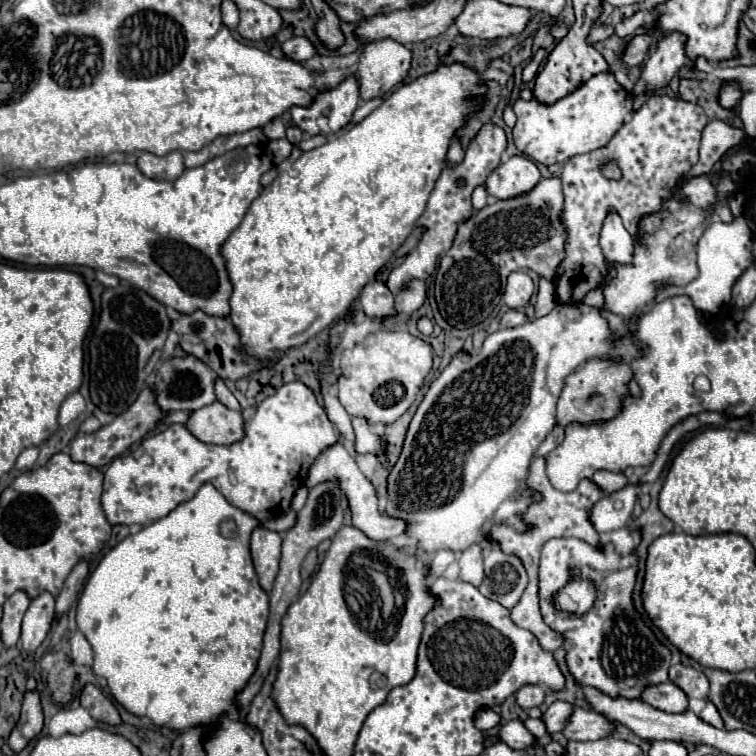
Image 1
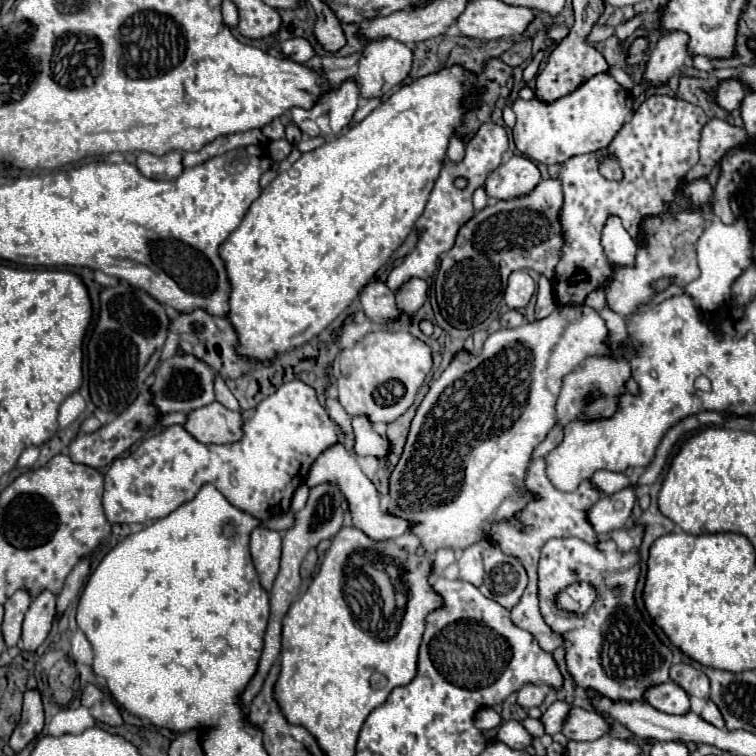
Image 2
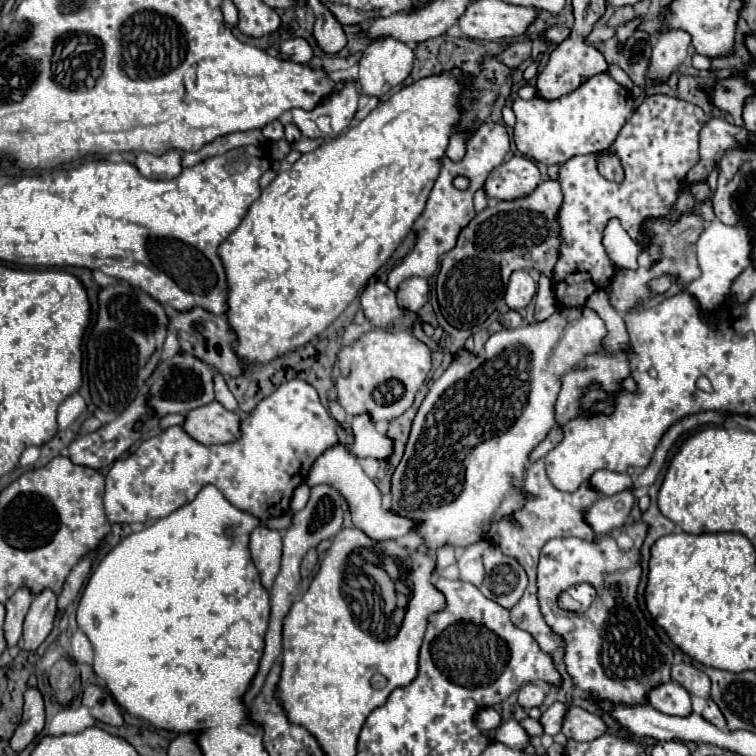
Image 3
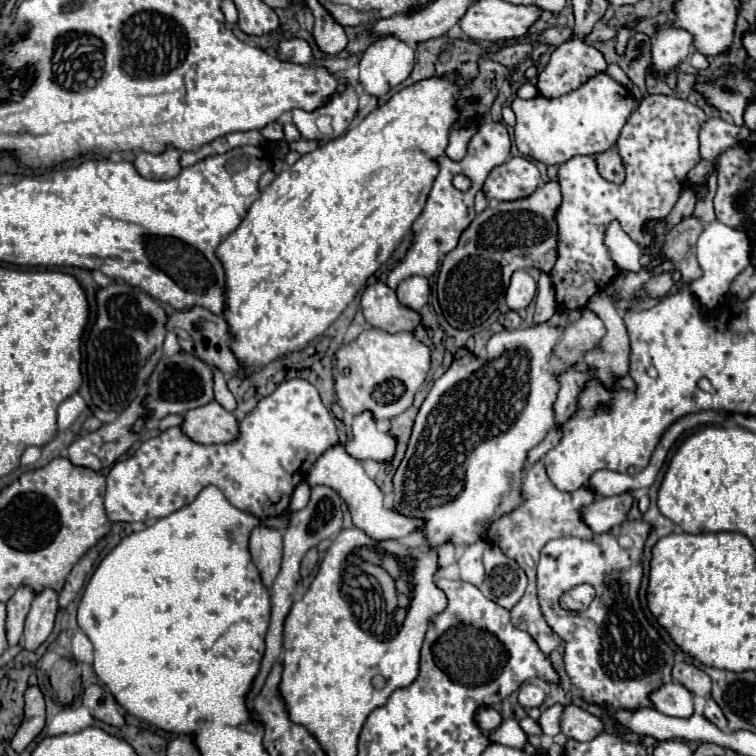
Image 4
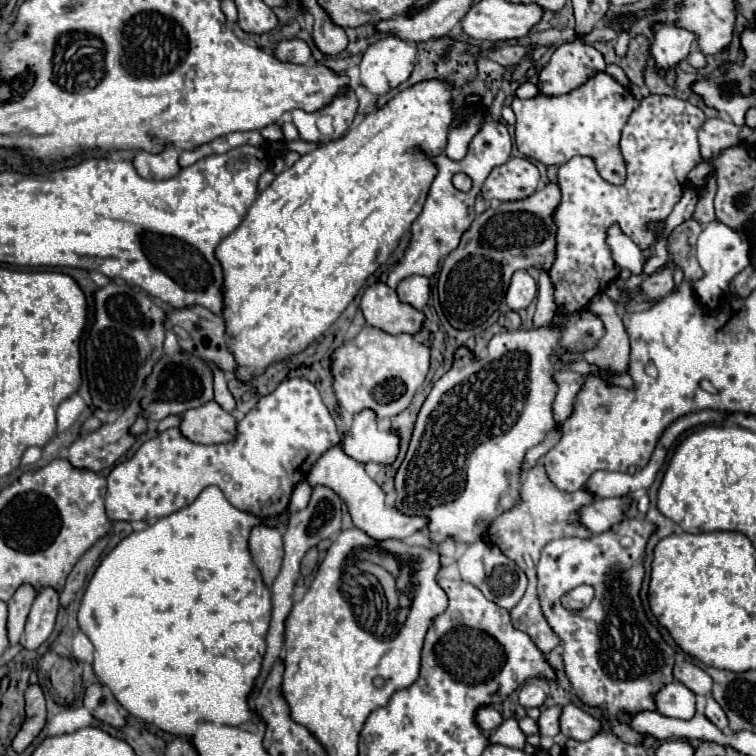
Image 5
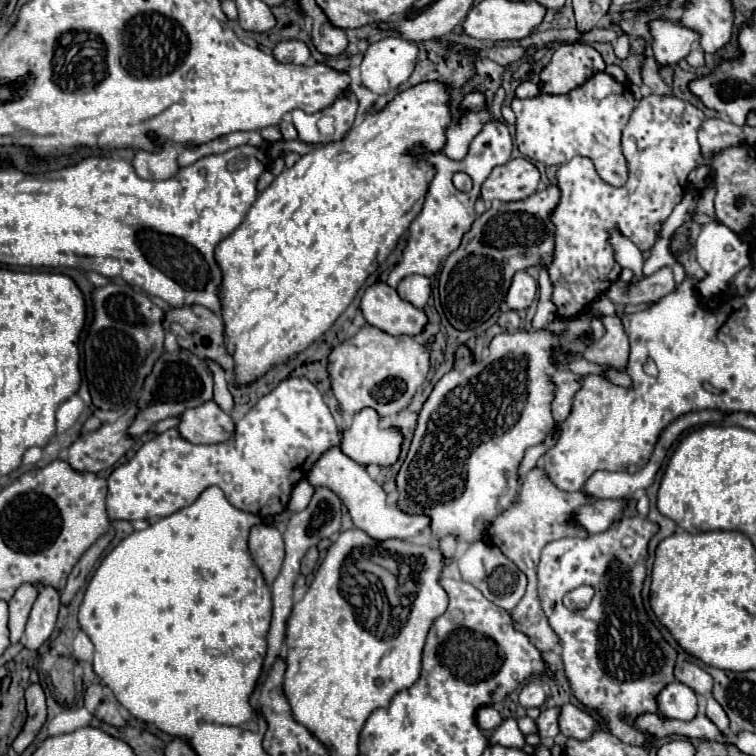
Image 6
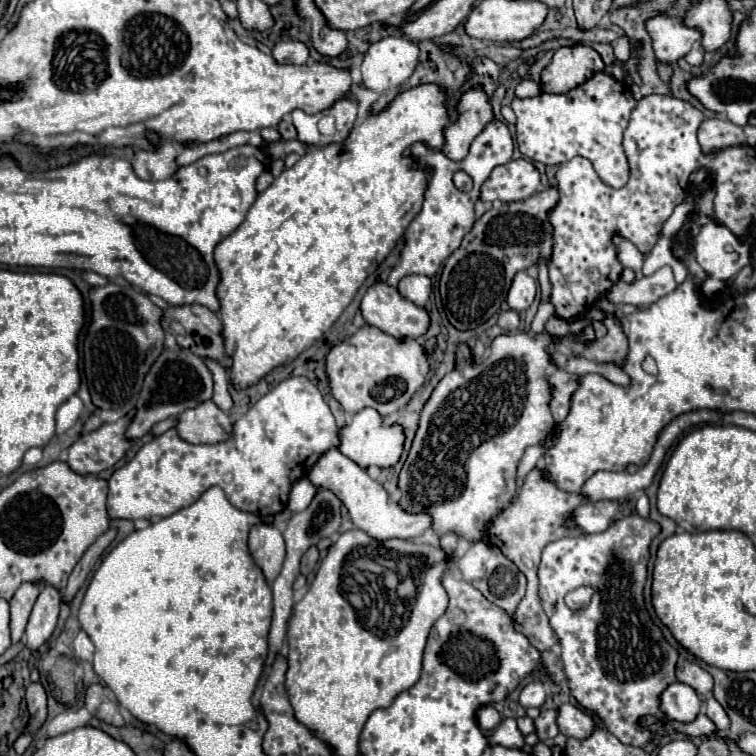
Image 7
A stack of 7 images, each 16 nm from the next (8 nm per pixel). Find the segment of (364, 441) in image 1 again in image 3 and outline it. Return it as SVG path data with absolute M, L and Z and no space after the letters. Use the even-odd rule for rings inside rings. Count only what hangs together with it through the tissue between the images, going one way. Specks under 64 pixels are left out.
M368 414L354 416L354 442L350 452L356 456L372 456L372 458L388 458L392 454L392 440L386 434L376 432L374 422Z

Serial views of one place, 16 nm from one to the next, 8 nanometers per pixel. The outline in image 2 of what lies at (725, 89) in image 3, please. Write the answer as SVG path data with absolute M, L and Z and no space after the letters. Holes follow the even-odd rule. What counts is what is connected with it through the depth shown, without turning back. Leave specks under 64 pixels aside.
M724 80L718 86L718 94L716 94L716 102L720 108L728 110L732 114L732 124L734 126L742 126L740 120L740 100L748 94L748 90L738 82L738 80Z

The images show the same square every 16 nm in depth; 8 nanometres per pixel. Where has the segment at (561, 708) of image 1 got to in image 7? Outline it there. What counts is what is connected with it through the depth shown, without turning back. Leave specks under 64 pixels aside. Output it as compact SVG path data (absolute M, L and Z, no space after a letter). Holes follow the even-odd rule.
M558 708L544 710L544 712L540 712L540 716L534 720L534 724L536 724L536 734L538 734L538 738L540 738L540 740L554 738L554 736L558 734L556 712L558 712Z

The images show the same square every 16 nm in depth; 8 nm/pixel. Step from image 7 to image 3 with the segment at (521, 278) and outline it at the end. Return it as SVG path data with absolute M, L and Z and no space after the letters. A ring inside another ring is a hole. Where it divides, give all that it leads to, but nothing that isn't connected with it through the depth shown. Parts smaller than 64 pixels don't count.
M524 270L512 272L506 294L504 294L508 308L512 308L512 310L526 308L534 294L536 294L536 282L530 278L530 274Z

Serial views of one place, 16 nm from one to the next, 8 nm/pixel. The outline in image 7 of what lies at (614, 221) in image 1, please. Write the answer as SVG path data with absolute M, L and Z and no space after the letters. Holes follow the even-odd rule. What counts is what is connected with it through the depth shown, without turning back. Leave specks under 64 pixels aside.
M618 234L612 236L612 244L616 246L616 258L620 260L620 264L622 264L624 268L634 270L634 274L640 276L640 274L642 274L644 254L642 254L630 240L624 240L624 238L618 236Z

